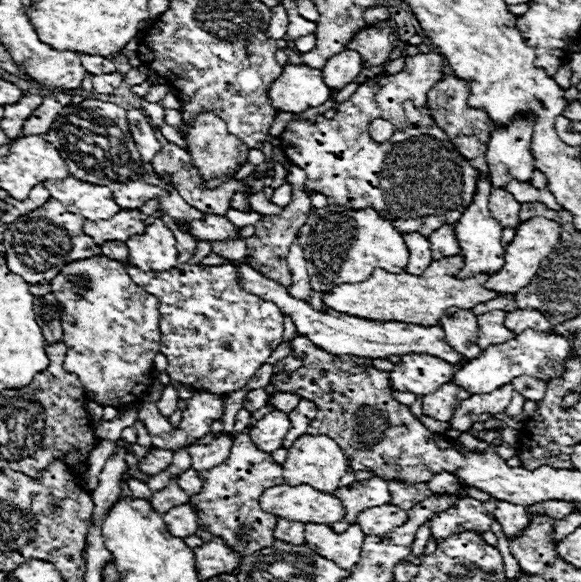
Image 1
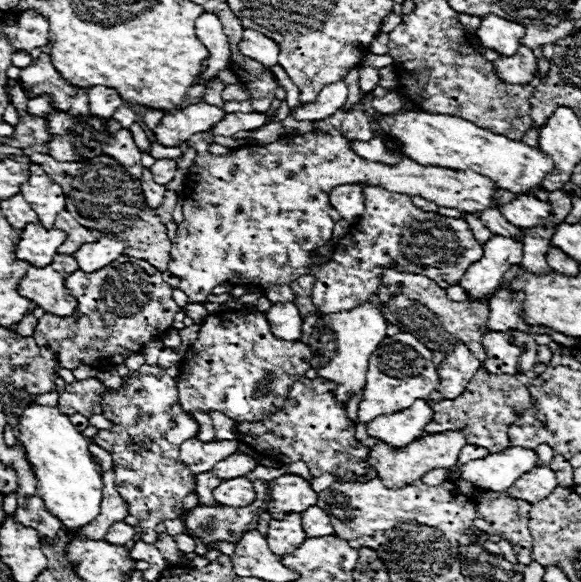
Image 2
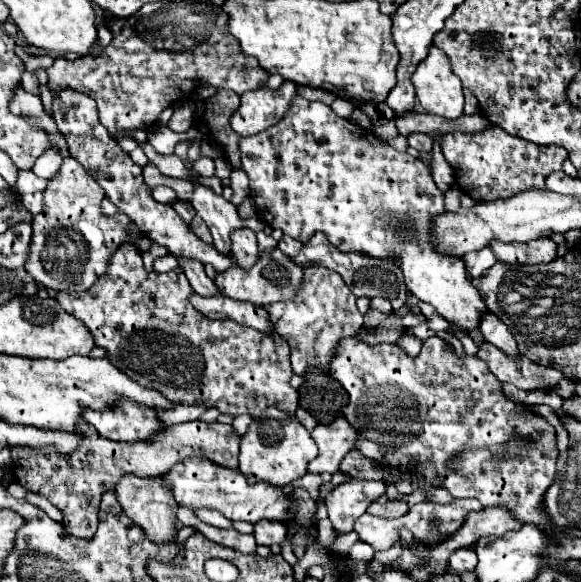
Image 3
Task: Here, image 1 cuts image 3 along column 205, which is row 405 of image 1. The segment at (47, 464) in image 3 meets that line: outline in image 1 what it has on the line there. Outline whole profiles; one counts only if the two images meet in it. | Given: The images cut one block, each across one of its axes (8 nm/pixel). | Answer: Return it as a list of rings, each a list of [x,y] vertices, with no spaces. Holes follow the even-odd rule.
[[[448,382],[444,384],[444,388],[440,388],[440,392],[432,392],[432,396],[422,398],[422,412],[434,420],[450,422],[456,406],[460,406],[460,400],[466,400],[468,396],[468,392]]]

